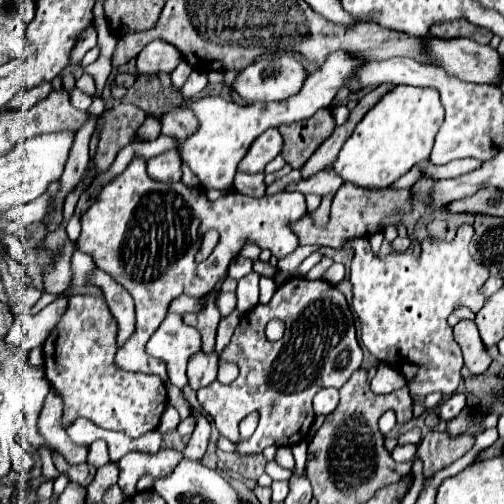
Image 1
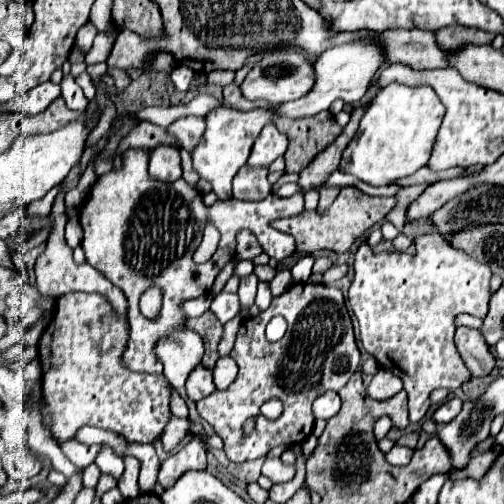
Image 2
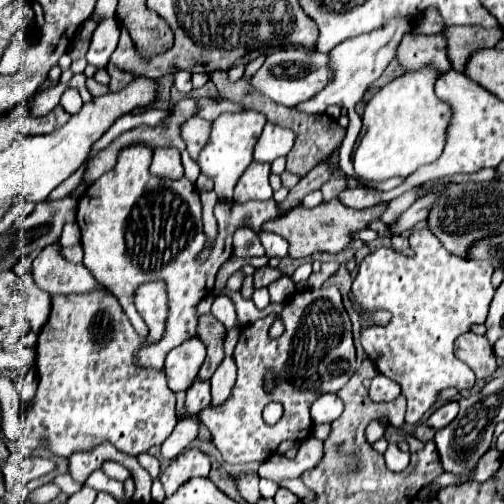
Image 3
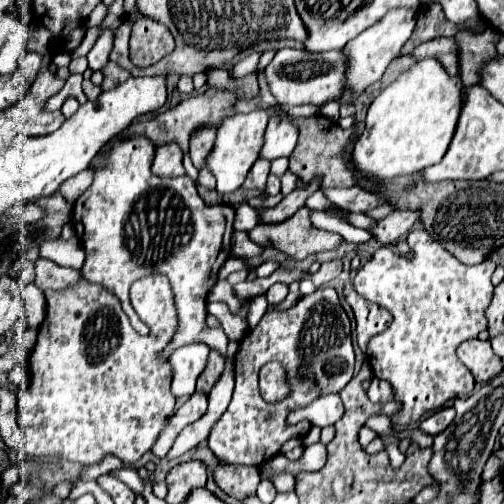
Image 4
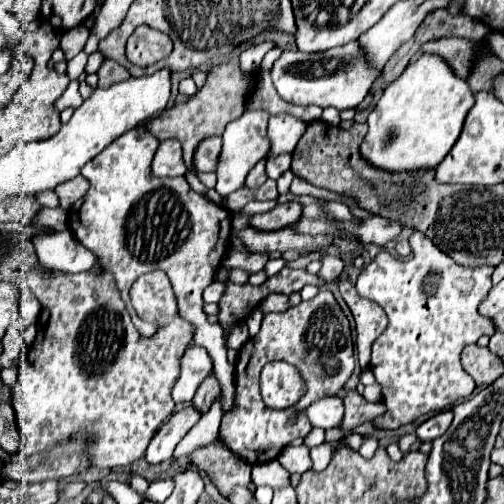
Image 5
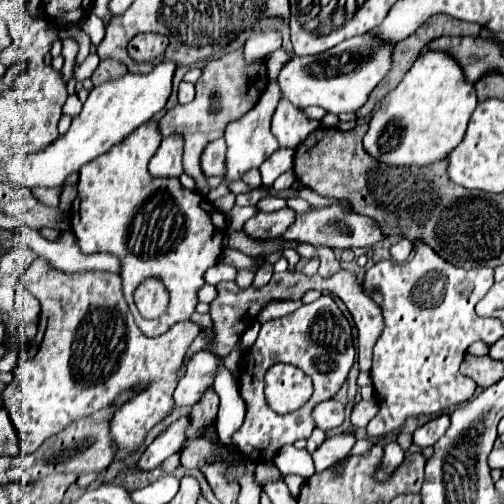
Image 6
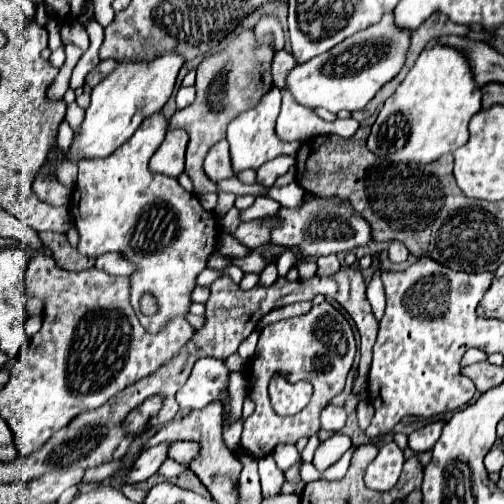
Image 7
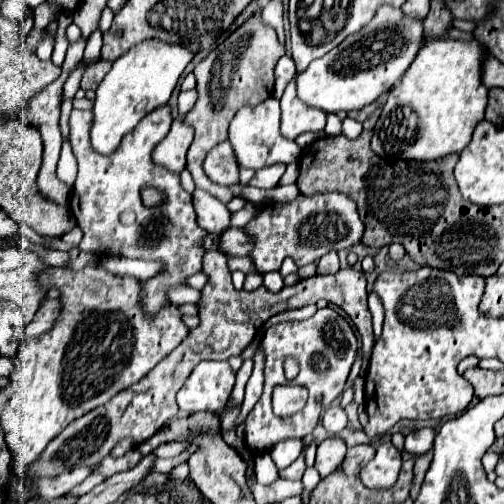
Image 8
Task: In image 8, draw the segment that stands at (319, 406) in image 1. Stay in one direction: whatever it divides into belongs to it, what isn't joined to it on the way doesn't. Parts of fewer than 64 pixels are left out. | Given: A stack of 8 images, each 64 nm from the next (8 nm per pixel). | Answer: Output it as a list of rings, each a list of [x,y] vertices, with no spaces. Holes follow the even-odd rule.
[[[340,406],[328,408],[322,418],[322,424],[330,436],[336,436],[346,428],[346,412]]]

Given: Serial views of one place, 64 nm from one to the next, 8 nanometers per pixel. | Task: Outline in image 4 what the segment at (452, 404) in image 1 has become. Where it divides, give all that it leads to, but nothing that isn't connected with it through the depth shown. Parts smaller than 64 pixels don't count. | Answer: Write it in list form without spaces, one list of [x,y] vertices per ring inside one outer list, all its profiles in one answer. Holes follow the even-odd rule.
[[[442,408],[438,412],[434,412],[430,418],[426,418],[422,424],[420,424],[420,430],[424,434],[430,434],[430,436],[436,436],[440,432],[444,432],[450,422],[454,420],[454,408]]]

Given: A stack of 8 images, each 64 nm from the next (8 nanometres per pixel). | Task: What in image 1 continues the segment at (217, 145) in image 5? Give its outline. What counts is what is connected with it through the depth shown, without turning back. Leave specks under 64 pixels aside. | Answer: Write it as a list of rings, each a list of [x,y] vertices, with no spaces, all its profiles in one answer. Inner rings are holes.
[[[170,108],[164,116],[162,116],[162,134],[172,136],[176,140],[186,140],[188,136],[192,136],[198,128],[198,118],[194,116],[192,110],[182,110],[182,108]]]

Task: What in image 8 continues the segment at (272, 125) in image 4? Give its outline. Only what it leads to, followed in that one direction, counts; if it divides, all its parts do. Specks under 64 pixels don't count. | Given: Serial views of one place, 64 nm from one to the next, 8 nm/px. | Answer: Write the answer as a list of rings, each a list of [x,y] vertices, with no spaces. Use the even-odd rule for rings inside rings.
[[[290,80],[280,102],[282,102],[282,136],[286,136],[288,140],[294,140],[296,136],[308,130],[316,132],[324,130],[326,112],[304,104],[296,96],[296,82]]]

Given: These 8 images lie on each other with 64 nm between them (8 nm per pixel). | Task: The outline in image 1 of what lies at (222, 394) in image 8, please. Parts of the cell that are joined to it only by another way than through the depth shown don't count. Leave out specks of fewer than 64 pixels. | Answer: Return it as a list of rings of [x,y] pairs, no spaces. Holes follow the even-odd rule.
[[[168,314],[162,326],[152,334],[146,344],[146,352],[166,362],[168,380],[182,388],[186,386],[186,366],[190,358],[202,348],[200,332],[182,322],[182,316]]]

